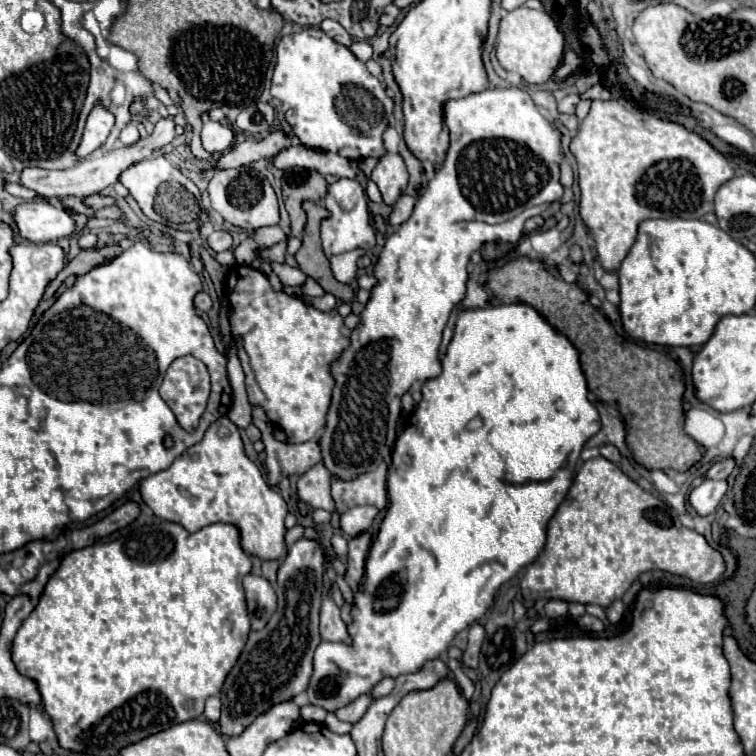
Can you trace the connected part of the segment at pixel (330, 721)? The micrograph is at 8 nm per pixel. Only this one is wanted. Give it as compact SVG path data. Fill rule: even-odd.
M328 715L328 717L326 717L326 721L324 721L324 725L326 725L330 731L338 733L338 735L346 735L346 733L350 733L350 729L352 729L352 725L350 725L350 723L344 723L344 721L336 719L334 715Z

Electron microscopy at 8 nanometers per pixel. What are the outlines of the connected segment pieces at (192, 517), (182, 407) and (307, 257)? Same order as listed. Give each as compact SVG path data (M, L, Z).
M228 415L214 421L202 441L176 457L166 471L142 479L140 495L156 517L180 523L190 533L218 521L234 523L240 529L246 553L260 559L278 559L288 551L284 543L286 501L268 487L260 469L246 457L240 431Z
M192 355L186 357L178 357L172 361L172 365L168 367L166 375L164 375L164 383L160 387L160 397L168 403L168 407L174 411L178 423L186 429L186 431L194 431L204 409L206 409L206 401L210 397L210 375L208 369L202 361L198 361Z
M304 201L302 203L306 215L308 215L308 223L304 229L304 237L302 237L302 247L296 253L296 261L298 267L312 277L326 293L332 293L334 297L350 303L354 301L354 291L350 285L338 283L332 275L330 269L330 261L322 251L322 243L320 243L320 221L324 217L328 217L328 211L324 207L320 207L314 201Z

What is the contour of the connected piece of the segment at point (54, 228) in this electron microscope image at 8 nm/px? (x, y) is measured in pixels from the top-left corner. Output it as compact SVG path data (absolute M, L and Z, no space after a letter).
M42 201L20 203L12 211L18 235L32 243L48 243L68 237L74 231L74 221L66 209L56 209Z

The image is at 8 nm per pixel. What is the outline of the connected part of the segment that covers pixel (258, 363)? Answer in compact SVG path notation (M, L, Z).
M234 265L228 275L228 301L230 301L230 327L232 337L240 339L244 351L250 357L250 365L256 383L262 391L258 405L266 411L266 417L284 429L290 443L310 441L326 423L326 413L330 407L330 395L334 379L330 375L330 363L340 357L340 353L350 345L350 329L344 325L342 315L334 309L322 313L302 301L300 297L286 295L284 291L274 291L268 277L248 265Z

